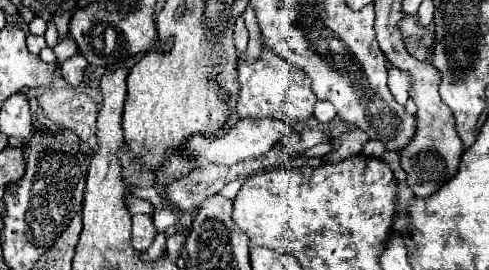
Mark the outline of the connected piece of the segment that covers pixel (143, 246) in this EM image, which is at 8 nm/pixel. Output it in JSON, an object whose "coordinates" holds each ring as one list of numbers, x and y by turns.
{"coordinates":[[148,215,132,217,132,247,136,251,146,251,152,245,156,235,158,235,158,229,154,227,152,217]]}

